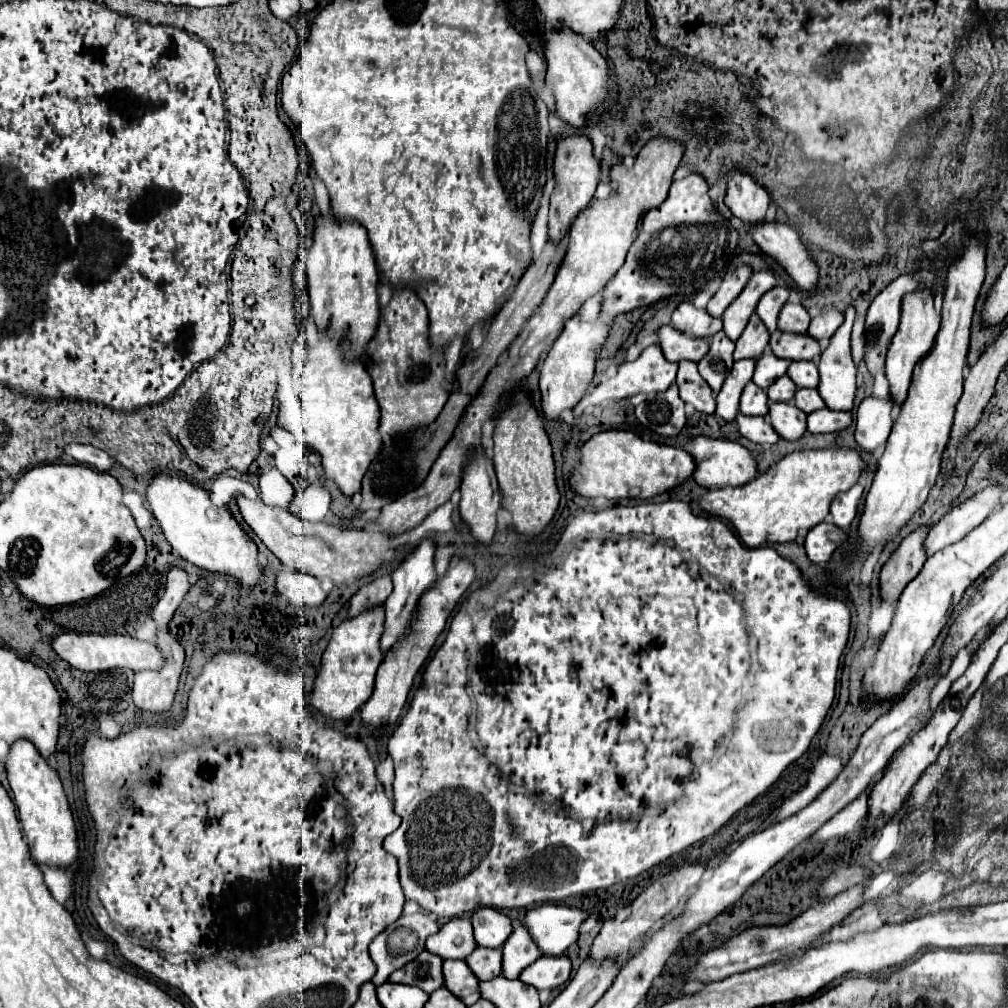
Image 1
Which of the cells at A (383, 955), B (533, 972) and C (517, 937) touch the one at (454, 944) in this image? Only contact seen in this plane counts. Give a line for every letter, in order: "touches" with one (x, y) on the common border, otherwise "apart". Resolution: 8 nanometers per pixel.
A: touches (430, 936)
B: apart
C: apart

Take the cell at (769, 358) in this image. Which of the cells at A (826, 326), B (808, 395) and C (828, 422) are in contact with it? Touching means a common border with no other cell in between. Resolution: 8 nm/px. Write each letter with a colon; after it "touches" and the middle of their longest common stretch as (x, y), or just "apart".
A: apart
B: apart
C: apart

